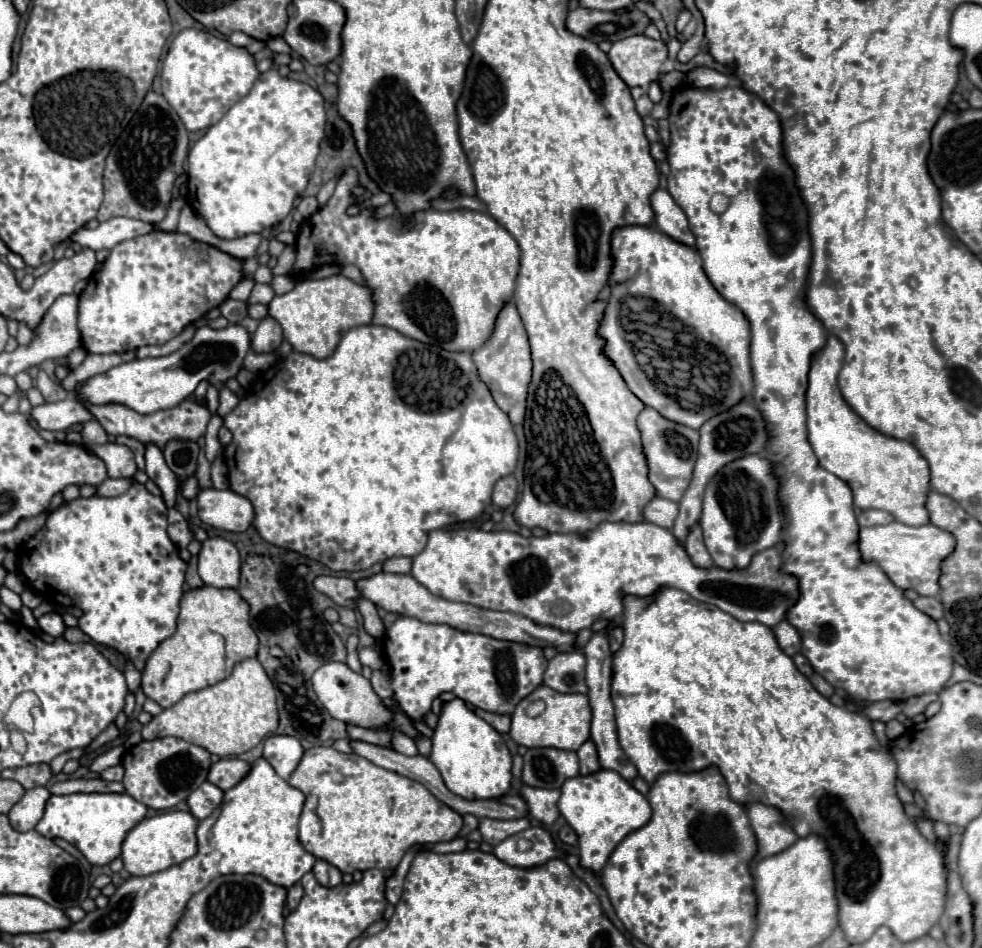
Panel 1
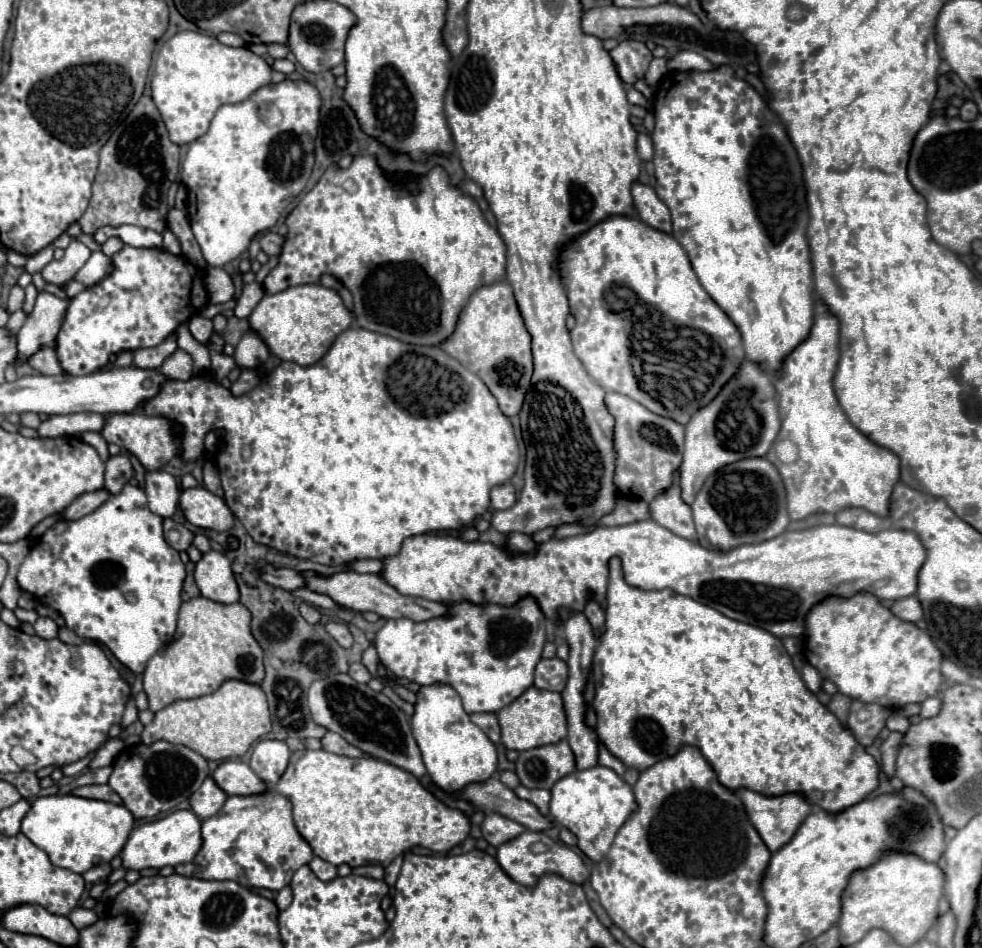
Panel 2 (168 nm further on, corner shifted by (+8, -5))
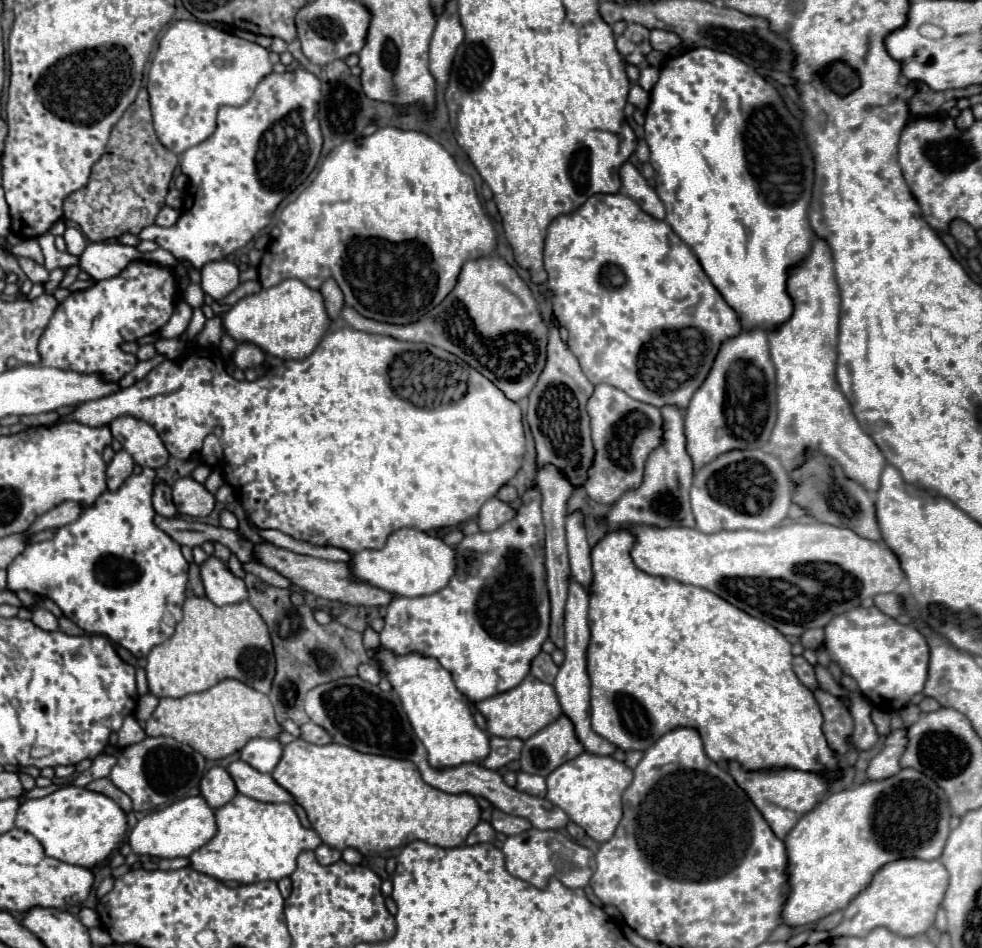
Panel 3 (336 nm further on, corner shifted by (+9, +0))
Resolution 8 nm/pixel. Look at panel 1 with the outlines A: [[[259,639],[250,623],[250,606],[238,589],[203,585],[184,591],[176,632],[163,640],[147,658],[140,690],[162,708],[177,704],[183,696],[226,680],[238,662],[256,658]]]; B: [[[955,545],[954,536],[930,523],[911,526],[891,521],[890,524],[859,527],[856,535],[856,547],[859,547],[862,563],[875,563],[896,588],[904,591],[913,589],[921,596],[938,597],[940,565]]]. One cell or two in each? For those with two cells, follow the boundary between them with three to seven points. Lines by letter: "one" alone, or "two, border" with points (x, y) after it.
A: one
B: one

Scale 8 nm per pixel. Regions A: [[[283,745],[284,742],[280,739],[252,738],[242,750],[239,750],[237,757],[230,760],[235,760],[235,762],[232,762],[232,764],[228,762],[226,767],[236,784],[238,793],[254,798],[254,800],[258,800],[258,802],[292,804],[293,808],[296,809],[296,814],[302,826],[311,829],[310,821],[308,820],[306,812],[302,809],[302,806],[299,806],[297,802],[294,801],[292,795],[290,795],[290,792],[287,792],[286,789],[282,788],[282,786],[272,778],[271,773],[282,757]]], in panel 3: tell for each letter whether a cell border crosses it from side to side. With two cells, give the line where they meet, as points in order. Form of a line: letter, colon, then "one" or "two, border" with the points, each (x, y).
A: two, border (237, 758), (259, 771), (270, 773)

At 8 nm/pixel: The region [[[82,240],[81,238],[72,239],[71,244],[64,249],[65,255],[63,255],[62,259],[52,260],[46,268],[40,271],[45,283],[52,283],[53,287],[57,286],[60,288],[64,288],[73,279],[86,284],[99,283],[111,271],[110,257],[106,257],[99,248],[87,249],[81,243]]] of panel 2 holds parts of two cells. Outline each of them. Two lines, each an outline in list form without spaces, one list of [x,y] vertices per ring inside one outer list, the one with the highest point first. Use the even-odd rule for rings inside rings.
[[[75,238],[71,240],[71,244],[64,249],[65,255],[62,259],[52,260],[46,268],[40,273],[45,283],[52,283],[53,287],[64,288],[69,281],[73,280],[76,273],[91,258],[93,249],[87,249],[83,243],[83,239]]]
[[[99,248],[93,249],[91,258],[79,269],[74,279],[86,284],[99,283],[111,271],[110,257],[106,257]]]

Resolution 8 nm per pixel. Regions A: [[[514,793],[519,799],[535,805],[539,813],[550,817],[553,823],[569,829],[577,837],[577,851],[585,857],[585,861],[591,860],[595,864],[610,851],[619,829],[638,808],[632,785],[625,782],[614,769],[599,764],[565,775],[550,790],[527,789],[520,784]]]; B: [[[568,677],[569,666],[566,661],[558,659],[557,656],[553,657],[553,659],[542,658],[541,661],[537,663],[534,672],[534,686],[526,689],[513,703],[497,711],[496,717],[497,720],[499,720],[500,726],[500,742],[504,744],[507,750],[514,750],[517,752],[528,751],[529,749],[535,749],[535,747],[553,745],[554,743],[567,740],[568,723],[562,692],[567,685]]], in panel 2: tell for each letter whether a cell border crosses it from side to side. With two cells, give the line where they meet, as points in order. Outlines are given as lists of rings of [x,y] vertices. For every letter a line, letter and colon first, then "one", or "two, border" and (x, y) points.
A: two, border (550, 789), (550, 800), (548, 802), (549, 816)
B: two, border (534, 685), (536, 688), (555, 690), (561, 693)

